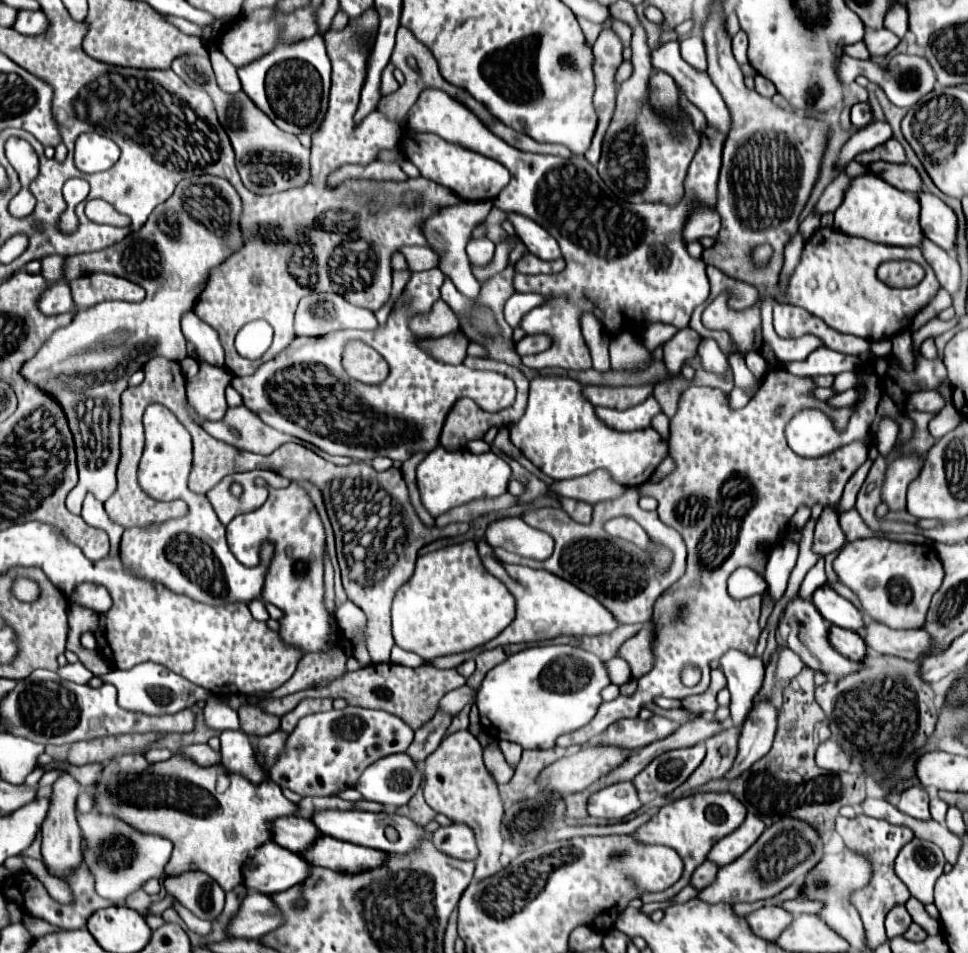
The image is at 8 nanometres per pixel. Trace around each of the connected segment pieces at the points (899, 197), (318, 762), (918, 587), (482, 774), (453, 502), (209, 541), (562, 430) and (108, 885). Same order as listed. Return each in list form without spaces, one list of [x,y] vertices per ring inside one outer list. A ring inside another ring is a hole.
[[[862,174],[852,178],[852,182],[846,188],[844,200],[840,208],[834,212],[834,228],[860,236],[878,244],[890,244],[890,246],[918,246],[922,242],[922,230],[918,224],[918,208],[916,196],[910,192],[900,192],[898,188],[890,186],[882,178],[874,174]]]
[[[346,706],[344,710],[318,712],[304,716],[294,732],[290,732],[284,752],[270,766],[270,778],[282,788],[290,788],[300,796],[336,796],[356,786],[362,772],[376,760],[406,752],[414,732],[410,726],[384,710]]]
[[[862,538],[848,542],[834,560],[840,582],[858,594],[864,612],[892,628],[922,628],[930,600],[940,588],[944,570],[930,544],[892,542],[886,538]]]
[[[460,730],[454,734],[448,734],[438,750],[430,754],[424,762],[424,800],[426,804],[448,816],[456,824],[466,824],[472,828],[478,844],[478,858],[474,860],[476,872],[474,878],[488,878],[500,870],[500,850],[502,850],[502,838],[500,838],[500,820],[502,820],[502,798],[498,792],[498,784],[492,778],[492,774],[486,770],[482,762],[482,746],[480,742],[468,732]]]
[[[442,446],[432,450],[418,466],[418,488],[424,506],[436,518],[450,508],[466,504],[476,498],[494,498],[506,492],[508,480],[512,478],[510,466],[494,452],[472,454],[466,448],[448,452]]]
[[[190,492],[186,496],[188,512],[182,518],[170,522],[128,528],[122,536],[122,560],[124,564],[140,574],[142,578],[162,582],[174,592],[186,594],[204,604],[230,604],[230,602],[250,602],[260,596],[266,576],[266,566],[273,556],[274,545],[264,542],[261,548],[260,566],[246,568],[240,564],[226,544],[226,530],[216,518],[212,504],[204,494]]]
[[[538,376],[530,382],[530,400],[524,416],[510,426],[516,448],[552,480],[568,480],[604,468],[622,486],[640,486],[668,456],[668,444],[654,428],[618,432],[608,428],[582,396],[582,386],[566,376]]]
[[[96,812],[78,814],[78,824],[82,836],[88,842],[84,858],[96,878],[96,892],[102,898],[108,898],[112,902],[124,902],[152,876],[164,876],[164,866],[172,854],[172,842],[168,842],[166,838],[154,834],[140,834],[138,830],[132,830],[132,826],[128,826],[126,822]]]

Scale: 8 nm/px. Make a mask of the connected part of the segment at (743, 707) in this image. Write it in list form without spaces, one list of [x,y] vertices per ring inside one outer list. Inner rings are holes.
[[[728,650],[722,660],[722,670],[728,678],[728,688],[732,694],[732,722],[734,726],[744,724],[744,716],[754,704],[754,696],[758,694],[764,678],[764,664],[756,656],[748,656],[740,650]]]

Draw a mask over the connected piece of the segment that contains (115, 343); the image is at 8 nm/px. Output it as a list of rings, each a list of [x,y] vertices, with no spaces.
[[[206,174],[184,178],[176,186],[174,194],[152,210],[148,222],[140,228],[138,234],[130,234],[122,242],[100,252],[96,250],[76,254],[64,260],[64,280],[74,280],[82,276],[82,272],[104,270],[108,274],[132,280],[146,290],[146,298],[142,302],[108,304],[106,310],[78,310],[72,322],[54,330],[36,356],[24,362],[20,368],[20,374],[42,392],[48,390],[48,382],[60,382],[60,378],[66,378],[64,382],[70,380],[80,386],[76,392],[80,402],[102,398],[106,404],[110,404],[108,448],[104,450],[82,440],[84,456],[78,458],[78,462],[88,464],[78,464],[80,480],[66,500],[66,506],[72,514],[80,514],[86,494],[94,494],[100,502],[106,502],[114,492],[116,466],[120,460],[120,394],[128,388],[128,378],[140,370],[148,358],[154,358],[156,354],[172,360],[186,358],[180,316],[184,310],[192,310],[194,300],[206,284],[208,270],[218,266],[224,258],[242,246],[242,232],[238,222],[240,210],[240,196],[228,180]]]

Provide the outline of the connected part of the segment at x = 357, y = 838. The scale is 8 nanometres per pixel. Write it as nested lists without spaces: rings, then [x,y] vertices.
[[[318,810],[314,812],[314,816],[310,818],[316,828],[322,834],[328,834],[332,838],[344,840],[344,842],[352,842],[358,846],[368,846],[374,850],[382,850],[382,852],[408,852],[416,846],[416,842],[424,836],[424,830],[420,826],[416,826],[412,820],[398,816],[398,814],[374,814],[374,812],[364,812],[364,810]]]

